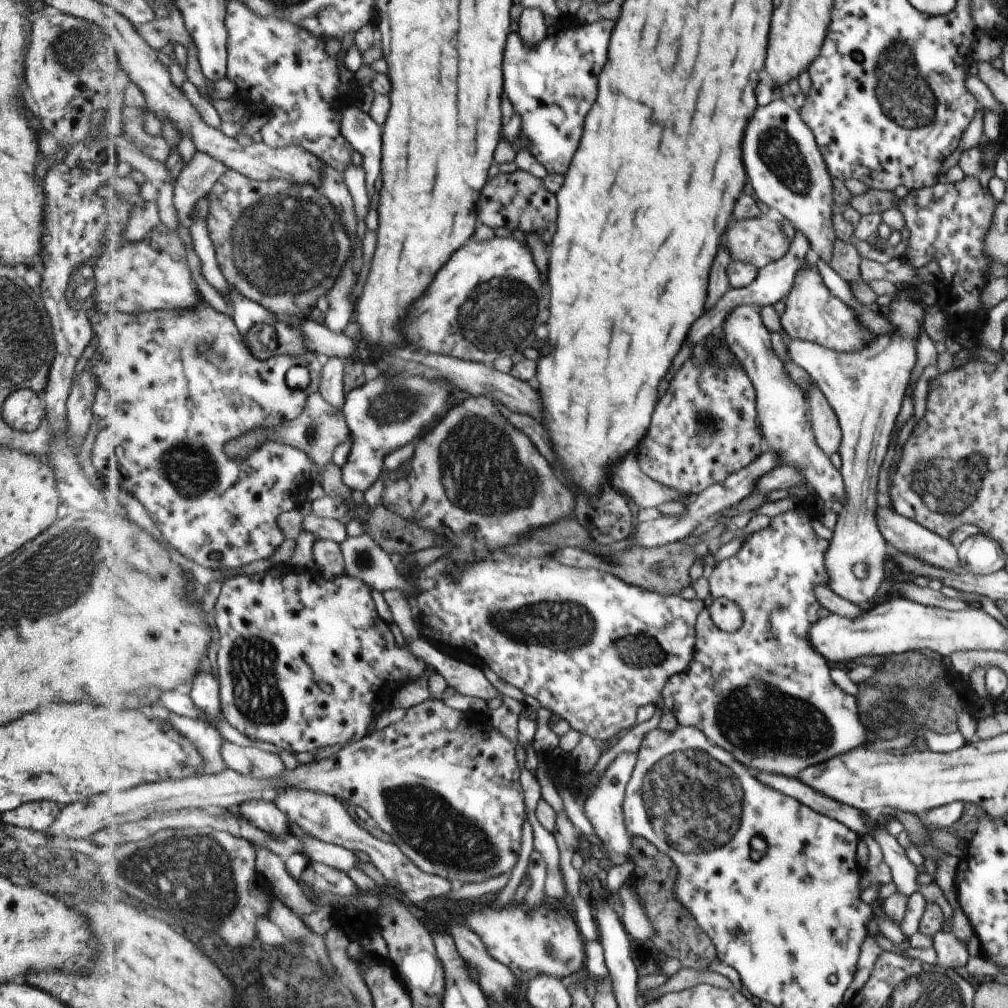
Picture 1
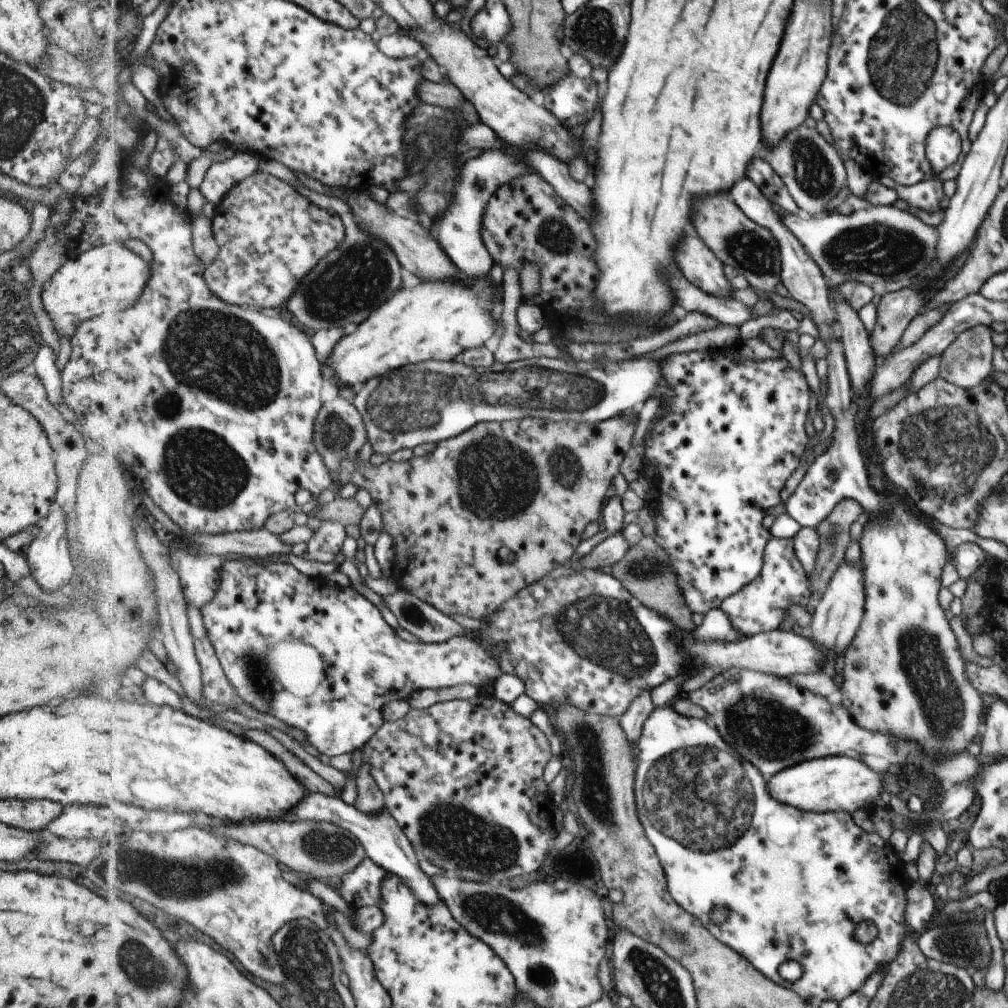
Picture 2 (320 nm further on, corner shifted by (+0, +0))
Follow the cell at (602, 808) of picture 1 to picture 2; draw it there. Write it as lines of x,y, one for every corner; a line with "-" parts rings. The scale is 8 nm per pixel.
644,690
631,702
631,706
620,717
622,727
625,729
634,747
638,748
639,739
642,737
645,721
656,709
652,699
652,690

